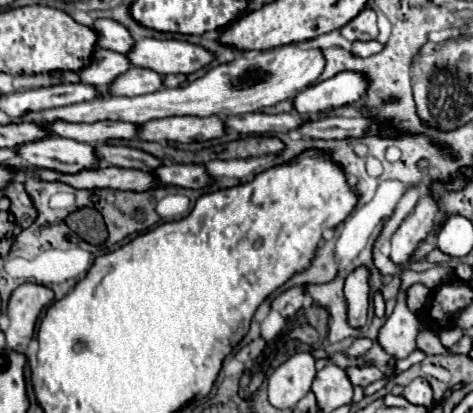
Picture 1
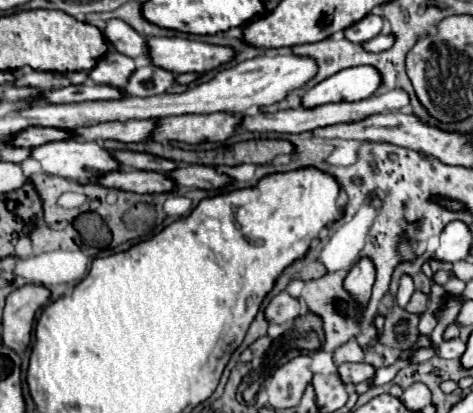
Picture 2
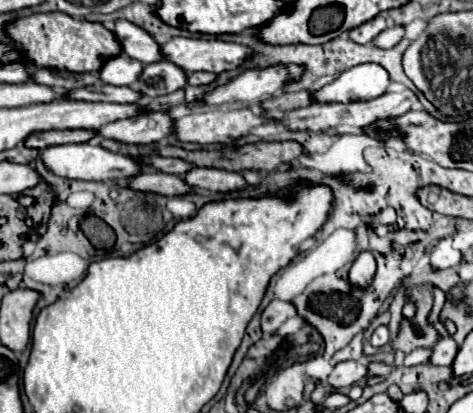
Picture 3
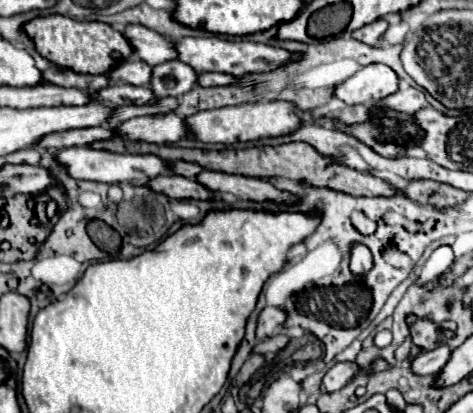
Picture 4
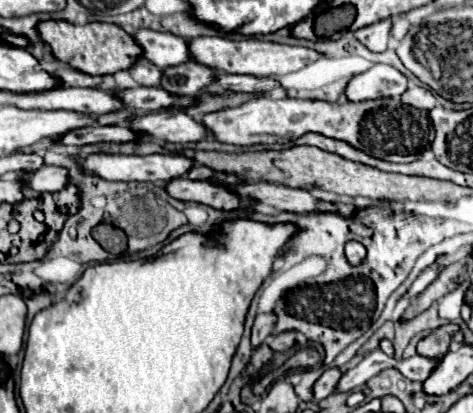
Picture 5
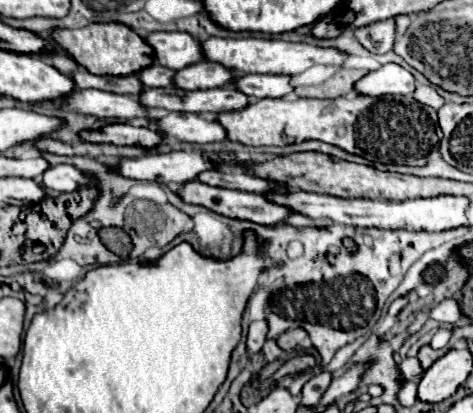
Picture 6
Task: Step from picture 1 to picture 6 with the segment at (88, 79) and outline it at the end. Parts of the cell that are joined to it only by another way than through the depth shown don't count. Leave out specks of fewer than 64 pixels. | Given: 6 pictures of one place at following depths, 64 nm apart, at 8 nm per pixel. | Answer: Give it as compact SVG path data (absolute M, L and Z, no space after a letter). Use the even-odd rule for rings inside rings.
M150 64L148 68L142 68L140 72L136 72L138 80L146 86L146 88L164 88L172 84L172 74L174 70L164 68L160 64Z

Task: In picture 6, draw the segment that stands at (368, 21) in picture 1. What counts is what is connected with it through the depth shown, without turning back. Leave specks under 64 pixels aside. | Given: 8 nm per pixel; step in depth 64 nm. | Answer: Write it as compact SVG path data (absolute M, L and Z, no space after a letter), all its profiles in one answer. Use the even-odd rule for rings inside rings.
M380 20L380 24L370 24L364 28L358 28L356 32L358 42L374 52L374 54L384 54L388 50L392 50L392 42L394 42L394 20Z

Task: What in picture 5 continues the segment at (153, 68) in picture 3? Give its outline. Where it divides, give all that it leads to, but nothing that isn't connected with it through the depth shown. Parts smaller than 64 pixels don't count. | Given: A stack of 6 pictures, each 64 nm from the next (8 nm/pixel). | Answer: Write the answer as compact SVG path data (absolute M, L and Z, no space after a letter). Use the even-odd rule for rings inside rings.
M194 60L178 64L176 68L164 68L164 76L160 78L160 88L164 88L172 96L192 96L198 90L212 86L216 72L208 66L202 66Z

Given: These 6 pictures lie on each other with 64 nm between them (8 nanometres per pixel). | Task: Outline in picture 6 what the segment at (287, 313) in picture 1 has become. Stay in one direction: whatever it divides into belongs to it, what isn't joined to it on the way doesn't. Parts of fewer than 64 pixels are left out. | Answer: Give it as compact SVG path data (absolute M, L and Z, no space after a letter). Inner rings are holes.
M258 320L250 324L250 332L248 332L248 350L252 354L260 352L264 340L266 340L266 332L268 332L268 324L266 320Z

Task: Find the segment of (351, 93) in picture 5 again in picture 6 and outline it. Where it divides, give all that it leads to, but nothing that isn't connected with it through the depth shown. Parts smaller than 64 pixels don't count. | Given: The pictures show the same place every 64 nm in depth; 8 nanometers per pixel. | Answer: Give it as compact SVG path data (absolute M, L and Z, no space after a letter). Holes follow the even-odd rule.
M384 64L374 72L368 72L354 84L362 96L384 96L384 94L412 94L414 76L398 64Z

